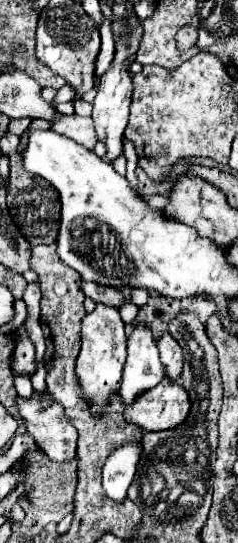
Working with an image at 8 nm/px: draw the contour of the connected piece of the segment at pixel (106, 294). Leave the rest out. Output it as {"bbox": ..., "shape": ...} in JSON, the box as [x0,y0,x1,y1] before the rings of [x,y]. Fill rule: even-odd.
{"bbox":[81,281,123,307],"shape":[[[81,281],[81,291],[91,297],[95,303],[103,303],[103,305],[113,305],[119,307],[123,305],[123,293],[119,289],[113,289],[109,285],[97,285],[97,283],[89,283],[89,281]]]}

